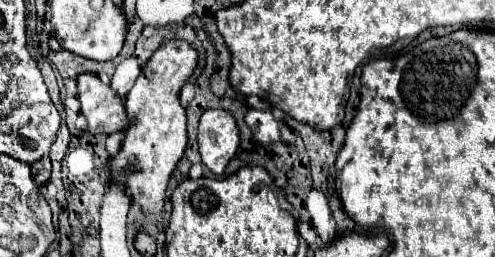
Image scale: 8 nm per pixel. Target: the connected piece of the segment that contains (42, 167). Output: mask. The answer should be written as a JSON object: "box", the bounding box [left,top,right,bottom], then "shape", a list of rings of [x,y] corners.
{"box":[31,156,51,186],"shape":[[[45,156],[45,158],[37,160],[35,164],[31,164],[31,176],[39,186],[49,182],[49,176],[51,176],[51,160],[49,160],[49,156]]]}

